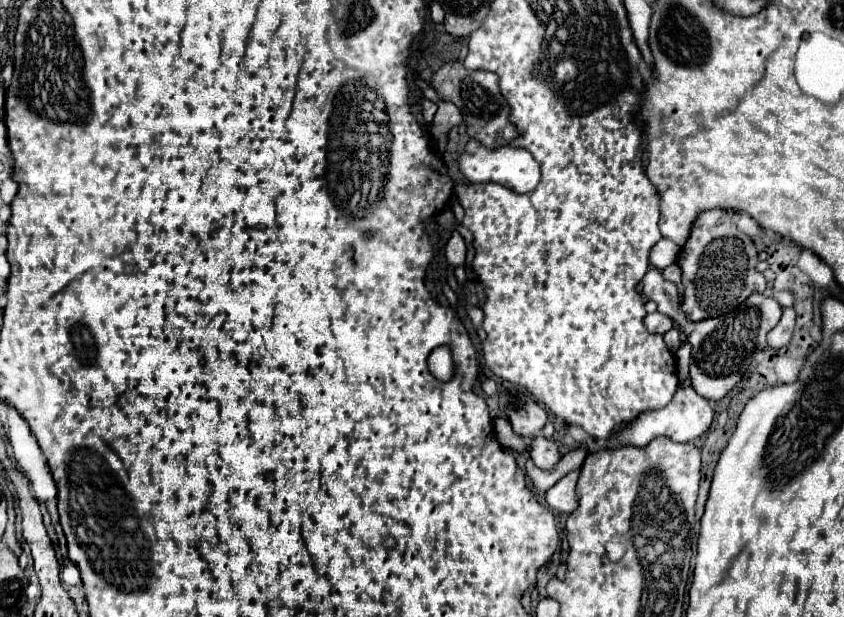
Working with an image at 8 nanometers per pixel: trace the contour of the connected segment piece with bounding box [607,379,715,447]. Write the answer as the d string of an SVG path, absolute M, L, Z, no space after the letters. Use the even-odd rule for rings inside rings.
M687 381L679 383L673 399L669 405L665 405L663 409L655 411L655 413L645 413L643 417L639 417L639 421L633 421L631 427L623 429L617 437L611 437L607 441L607 447L615 447L615 445L623 445L623 443L631 443L631 445L647 445L647 441L659 437L659 435L667 435L675 441L693 441L697 437L701 437L713 423L715 417L715 409L709 405L709 401L705 397L701 397Z

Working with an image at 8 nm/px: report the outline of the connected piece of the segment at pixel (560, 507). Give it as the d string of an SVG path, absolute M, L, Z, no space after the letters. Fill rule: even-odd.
M579 471L567 473L563 479L559 479L547 493L547 505L555 511L561 513L573 513L577 507L577 497L575 497L575 485L577 485Z

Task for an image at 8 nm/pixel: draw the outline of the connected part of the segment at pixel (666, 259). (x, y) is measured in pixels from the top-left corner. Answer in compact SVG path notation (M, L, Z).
M663 237L659 243L653 245L653 249L651 249L651 253L649 253L649 263L651 263L655 269L663 271L663 269L669 267L671 263L675 263L677 253L679 253L679 247L677 247L671 239Z

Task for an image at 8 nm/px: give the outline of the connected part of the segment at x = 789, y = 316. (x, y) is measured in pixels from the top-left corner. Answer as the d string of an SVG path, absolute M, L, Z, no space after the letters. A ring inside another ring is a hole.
M789 307L789 309L783 309L781 321L777 323L775 331L769 333L769 345L773 349L787 347L791 343L791 339L793 339L793 331L795 331L795 309Z

